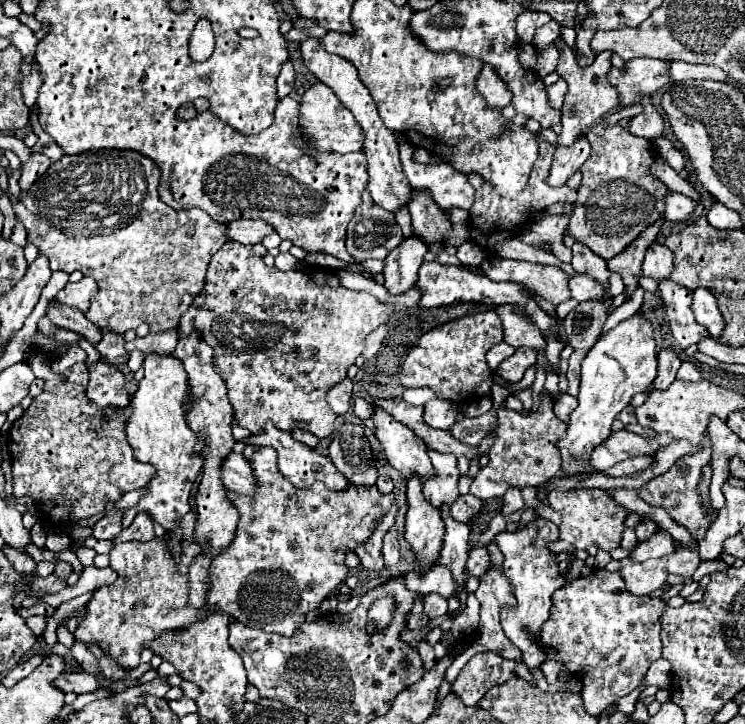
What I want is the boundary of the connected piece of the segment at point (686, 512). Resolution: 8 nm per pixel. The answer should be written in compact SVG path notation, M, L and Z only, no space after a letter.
M703 434L701 442L699 442L699 450L695 454L687 454L687 456L679 458L665 474L649 480L645 486L641 486L637 490L639 498L643 498L651 506L665 508L669 512L669 516L675 522L679 522L681 526L685 526L697 542L705 538L705 534L711 526L711 516L713 516L713 512L709 508L705 508L703 496L697 490L697 486L701 482L701 476L703 476L703 468L707 464L711 464L711 438L709 438L709 434Z

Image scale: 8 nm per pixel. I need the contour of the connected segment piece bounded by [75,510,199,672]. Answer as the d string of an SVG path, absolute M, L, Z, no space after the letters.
M195 510L183 516L179 530L155 538L153 542L123 542L117 544L109 558L111 568L119 574L117 582L99 588L87 606L87 616L75 630L75 638L83 644L107 644L109 656L115 658L127 672L139 666L141 648L145 642L155 640L163 630L181 628L195 622L195 610L187 606L187 570L195 558L195 542L191 542L191 522Z

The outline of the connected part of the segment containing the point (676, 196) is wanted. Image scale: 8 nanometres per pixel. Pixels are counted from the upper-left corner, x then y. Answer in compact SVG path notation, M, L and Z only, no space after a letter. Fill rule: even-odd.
M667 190L665 194L665 214L667 214L667 220L671 222L679 222L679 220L685 220L689 218L689 214L693 212L693 200L679 194L679 192L673 192L673 190Z

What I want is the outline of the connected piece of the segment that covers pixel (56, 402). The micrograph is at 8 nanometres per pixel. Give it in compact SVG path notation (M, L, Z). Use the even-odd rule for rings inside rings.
M31 354L27 358L33 374L45 380L43 392L31 402L31 406L23 412L23 416L13 422L7 440L7 452L11 452L13 466L13 496L27 496L33 500L37 514L41 520L59 520L59 522L79 522L87 520L105 510L109 500L119 500L125 492L147 486L155 478L155 466L147 462L139 462L135 458L135 450L127 442L127 416L121 408L111 408L109 414L101 412L85 394L89 370L87 366L73 364L65 374L57 376L49 370L49 360L41 354Z

